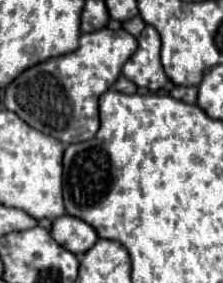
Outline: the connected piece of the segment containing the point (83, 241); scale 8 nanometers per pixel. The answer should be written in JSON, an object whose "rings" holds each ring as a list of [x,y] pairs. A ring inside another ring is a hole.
{"rings":[[[63,215],[59,219],[53,221],[51,225],[51,237],[65,247],[67,251],[75,253],[75,255],[83,255],[87,249],[91,249],[95,245],[95,241],[99,239],[95,229],[91,225],[87,225],[83,219],[71,217],[71,215]]]}

